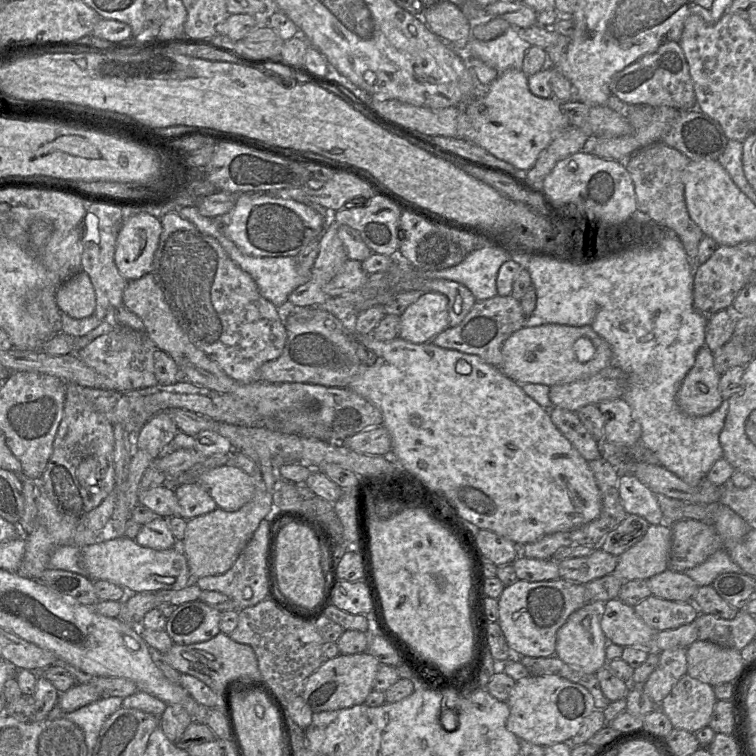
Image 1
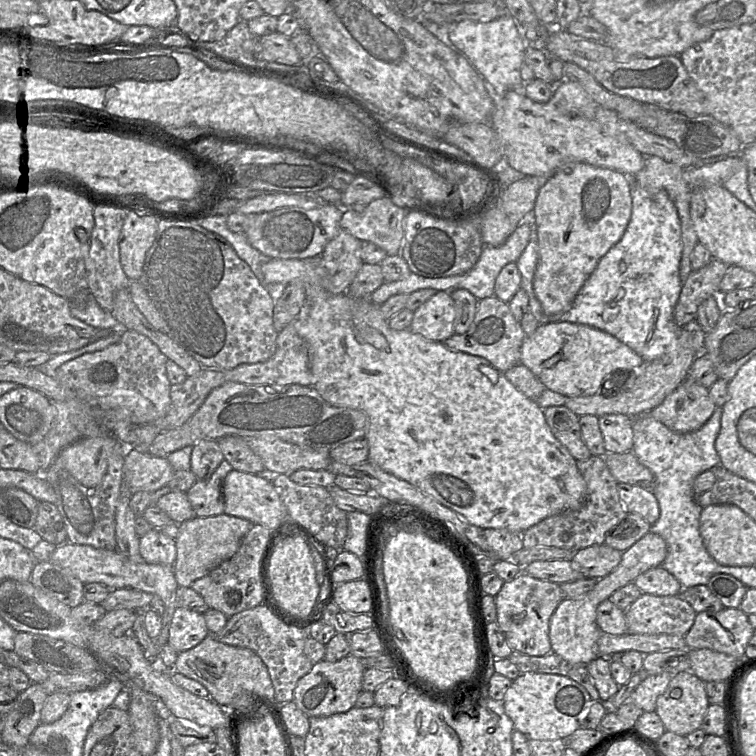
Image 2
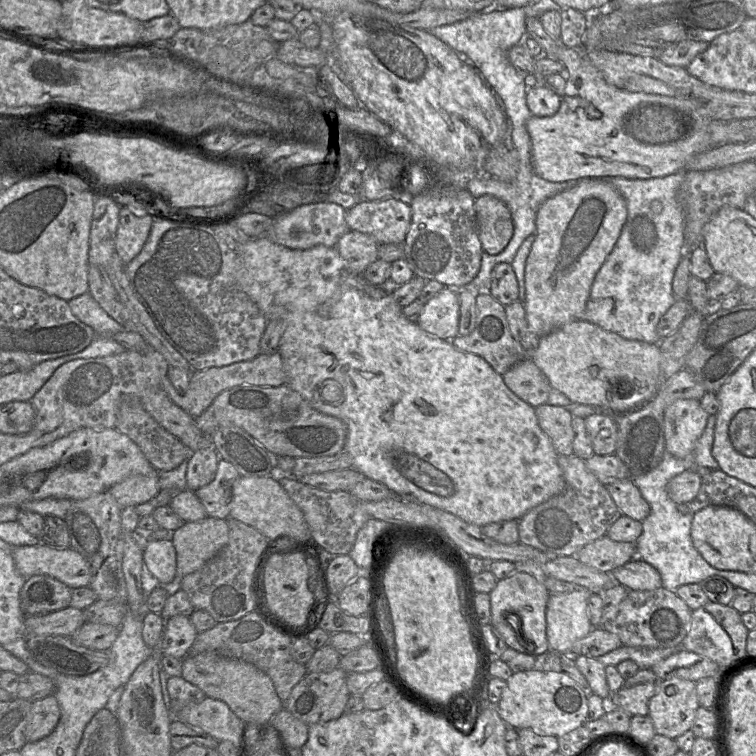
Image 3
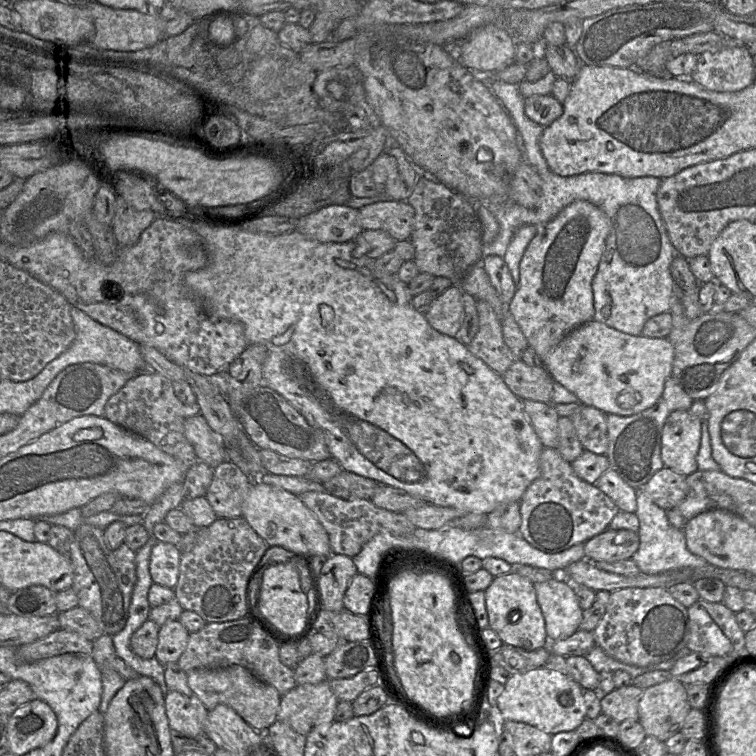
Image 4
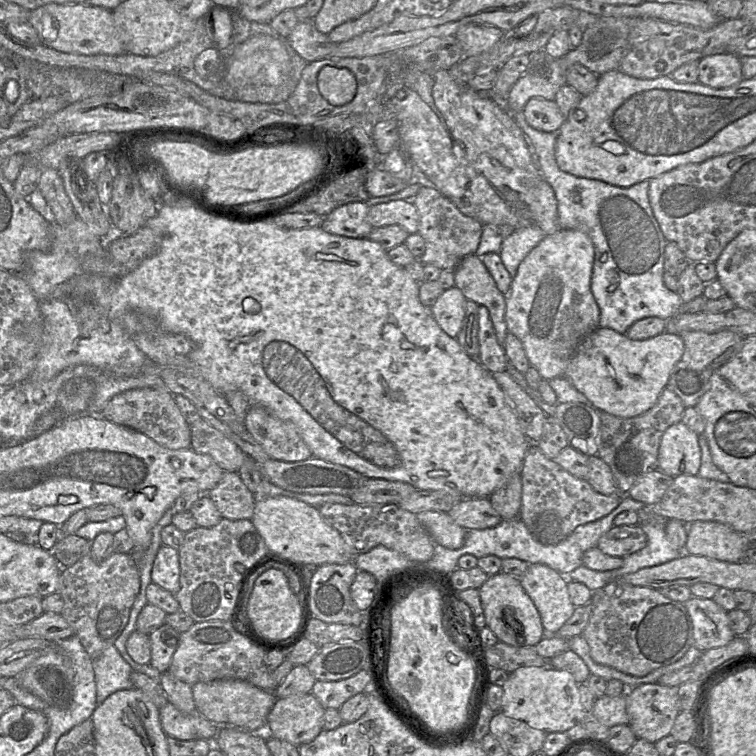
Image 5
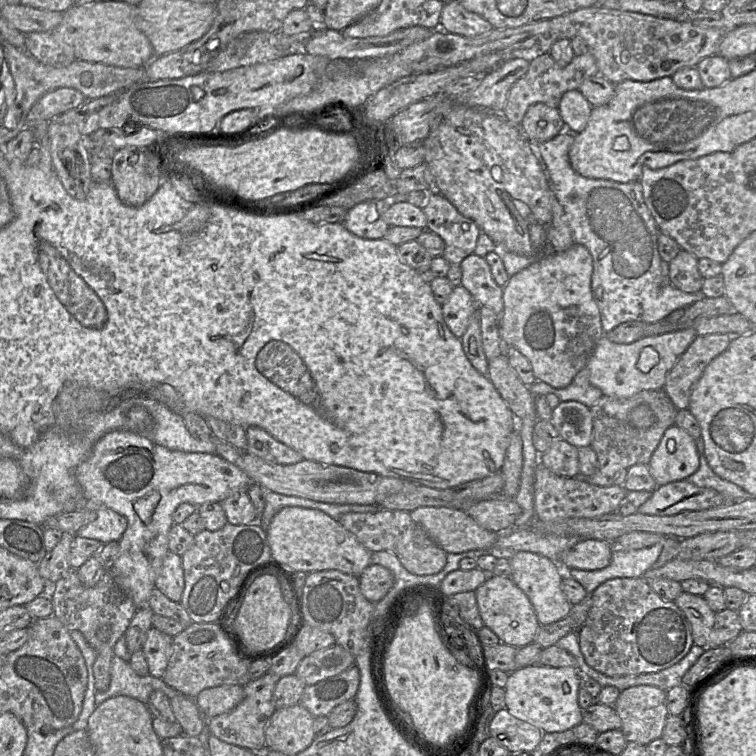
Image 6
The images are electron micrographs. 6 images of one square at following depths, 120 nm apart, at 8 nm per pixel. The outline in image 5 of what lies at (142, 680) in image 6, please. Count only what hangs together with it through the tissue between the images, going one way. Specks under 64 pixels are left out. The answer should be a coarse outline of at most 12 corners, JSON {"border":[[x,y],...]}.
{"border":[[114,645],[93,659],[97,706],[134,688],[133,669]]}

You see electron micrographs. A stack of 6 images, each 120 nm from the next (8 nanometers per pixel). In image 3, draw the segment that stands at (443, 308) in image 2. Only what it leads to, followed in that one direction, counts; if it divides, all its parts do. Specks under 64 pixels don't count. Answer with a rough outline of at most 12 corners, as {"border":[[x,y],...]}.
{"border":[[444,287],[423,305],[416,323],[451,341],[458,335],[459,299]]}

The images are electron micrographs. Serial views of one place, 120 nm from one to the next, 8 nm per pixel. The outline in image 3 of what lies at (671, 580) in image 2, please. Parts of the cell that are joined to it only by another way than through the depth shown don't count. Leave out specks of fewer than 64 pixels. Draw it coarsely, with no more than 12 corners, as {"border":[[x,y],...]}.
{"border":[[634,558],[611,572],[628,590],[662,587],[661,575]]}

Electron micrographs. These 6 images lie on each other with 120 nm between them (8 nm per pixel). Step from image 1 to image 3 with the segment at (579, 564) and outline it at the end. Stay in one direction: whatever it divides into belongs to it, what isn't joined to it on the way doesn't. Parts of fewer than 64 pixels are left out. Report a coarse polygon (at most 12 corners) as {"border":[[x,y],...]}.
{"border":[[607,535],[576,557],[611,573],[637,556],[636,543]]}

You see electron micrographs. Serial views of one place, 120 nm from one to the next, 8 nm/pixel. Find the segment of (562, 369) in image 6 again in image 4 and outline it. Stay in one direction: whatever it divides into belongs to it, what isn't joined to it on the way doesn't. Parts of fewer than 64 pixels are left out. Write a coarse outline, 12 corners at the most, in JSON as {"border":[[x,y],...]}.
{"border":[[577,200],[543,225],[507,305],[541,359],[594,319],[609,219]]}

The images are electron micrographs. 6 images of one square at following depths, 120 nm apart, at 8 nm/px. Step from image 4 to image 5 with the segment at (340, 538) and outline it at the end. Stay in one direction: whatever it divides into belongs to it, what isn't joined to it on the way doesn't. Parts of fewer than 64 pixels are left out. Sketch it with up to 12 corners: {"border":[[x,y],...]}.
{"border":[[398,505],[317,509],[354,556],[383,545],[427,562],[436,542]]}

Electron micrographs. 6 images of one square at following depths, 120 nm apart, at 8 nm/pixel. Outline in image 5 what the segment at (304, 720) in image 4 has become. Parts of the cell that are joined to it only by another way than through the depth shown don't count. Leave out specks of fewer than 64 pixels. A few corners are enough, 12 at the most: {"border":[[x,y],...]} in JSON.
{"border":[[312,693],[277,698],[266,733],[295,746],[322,732]]}

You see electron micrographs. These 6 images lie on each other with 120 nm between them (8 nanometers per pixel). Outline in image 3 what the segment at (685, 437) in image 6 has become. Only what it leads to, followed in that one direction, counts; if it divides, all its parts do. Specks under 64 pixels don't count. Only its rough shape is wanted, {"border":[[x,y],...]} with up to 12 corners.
{"border":[[695,399],[664,412],[665,449],[692,454],[709,414]]}

